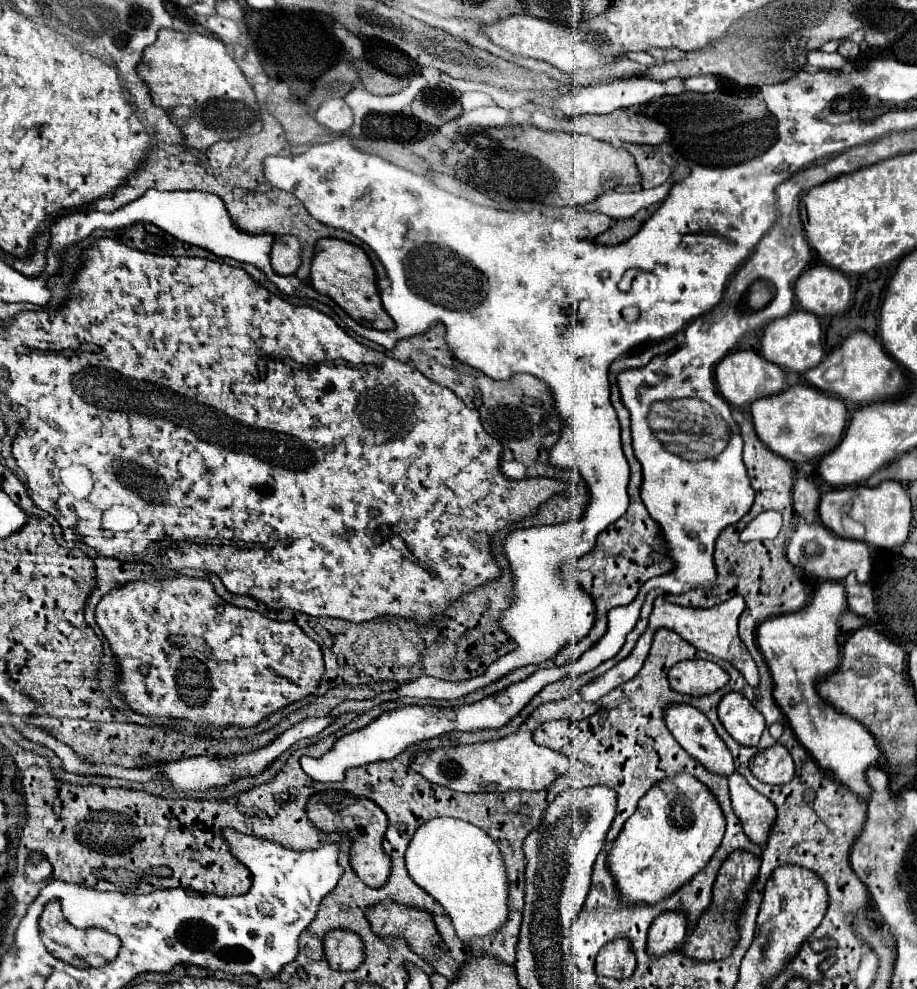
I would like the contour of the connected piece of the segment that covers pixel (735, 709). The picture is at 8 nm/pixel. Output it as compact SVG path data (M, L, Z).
M727 693L719 701L717 711L719 721L737 743L747 747L755 747L759 743L765 719L741 693Z

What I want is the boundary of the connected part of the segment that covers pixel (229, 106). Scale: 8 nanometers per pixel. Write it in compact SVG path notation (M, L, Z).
M161 29L157 43L143 51L137 71L149 85L153 103L163 107L183 131L187 147L207 151L217 141L233 141L263 129L261 107L253 87L223 41L213 35Z

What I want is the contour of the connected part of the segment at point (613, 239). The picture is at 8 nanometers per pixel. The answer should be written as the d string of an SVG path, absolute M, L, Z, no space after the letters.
M633 217L631 219L619 219L605 233L601 233L595 241L599 245L619 245L621 241L631 239L641 229L641 225L643 225L643 221L633 219Z

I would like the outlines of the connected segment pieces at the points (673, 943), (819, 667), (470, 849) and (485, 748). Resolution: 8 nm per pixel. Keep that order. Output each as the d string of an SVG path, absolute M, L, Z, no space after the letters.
M663 913L649 927L647 935L647 955L663 957L675 951L687 935L687 923L679 913Z
M823 581L807 607L763 621L757 627L755 637L775 683L773 697L789 719L789 725L799 743L807 747L807 751L827 775L831 775L841 785L847 785L847 789L851 789L857 797L867 799L871 795L871 787L865 781L865 769L877 763L879 747L857 721L837 713L817 693L817 681L835 673L841 661L837 645L837 623L845 609L843 595L843 583Z
M453 817L429 819L413 835L405 865L409 877L447 911L461 941L471 943L473 937L493 937L507 921L507 867L497 843L483 829Z
M573 697L543 703L529 715L529 719L515 733L507 737L485 741L485 743L473 743L473 745L437 747L433 751L427 751L423 757L413 757L411 767L431 783L463 793L465 791L511 791L511 789L541 791L547 789L555 781L555 777L563 775L569 769L569 761L563 753L557 753L547 747L539 747L533 741L533 729L545 721L561 719L561 717L581 721L593 715L597 709L599 709L597 703L577 701Z

